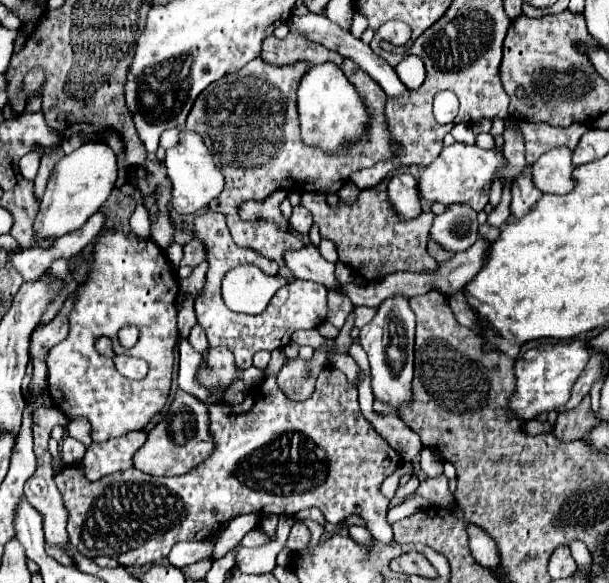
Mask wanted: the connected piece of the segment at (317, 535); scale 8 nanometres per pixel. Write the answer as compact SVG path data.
M301 519L299 522L303 522L311 532L311 539L308 548L315 547L319 543L319 540L324 532L324 527L319 523L309 519Z

